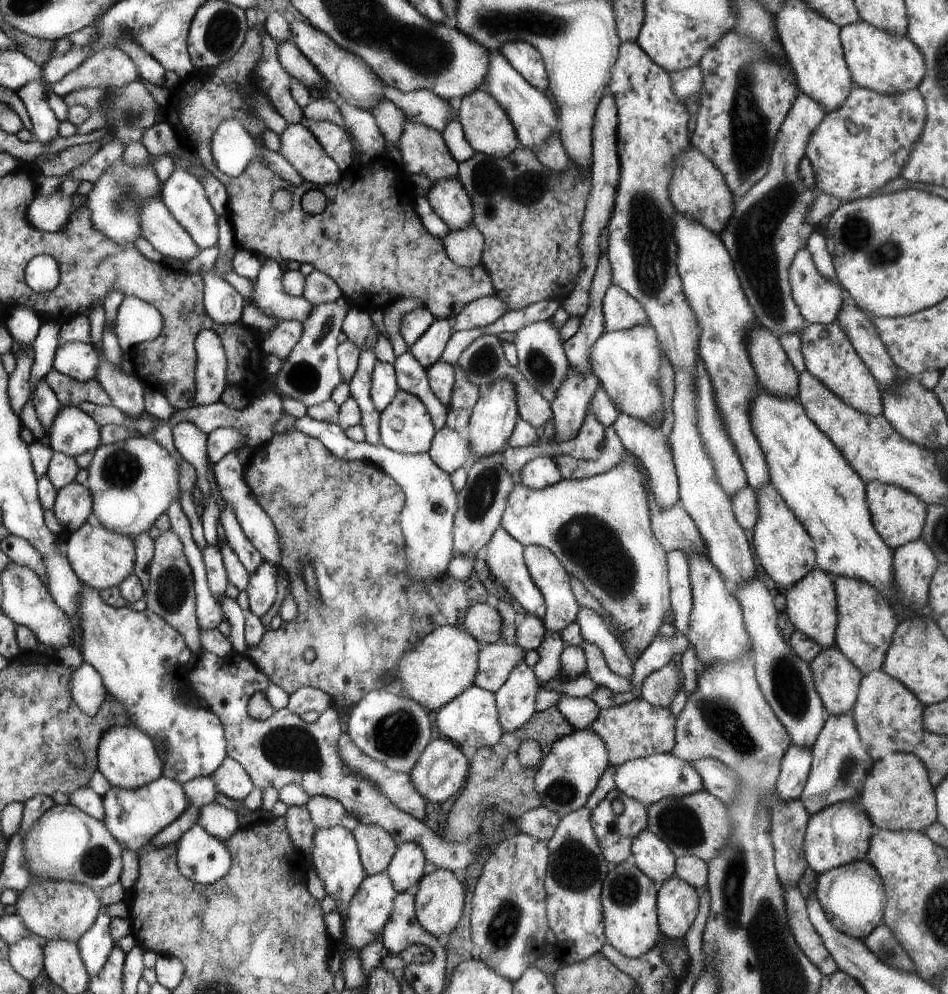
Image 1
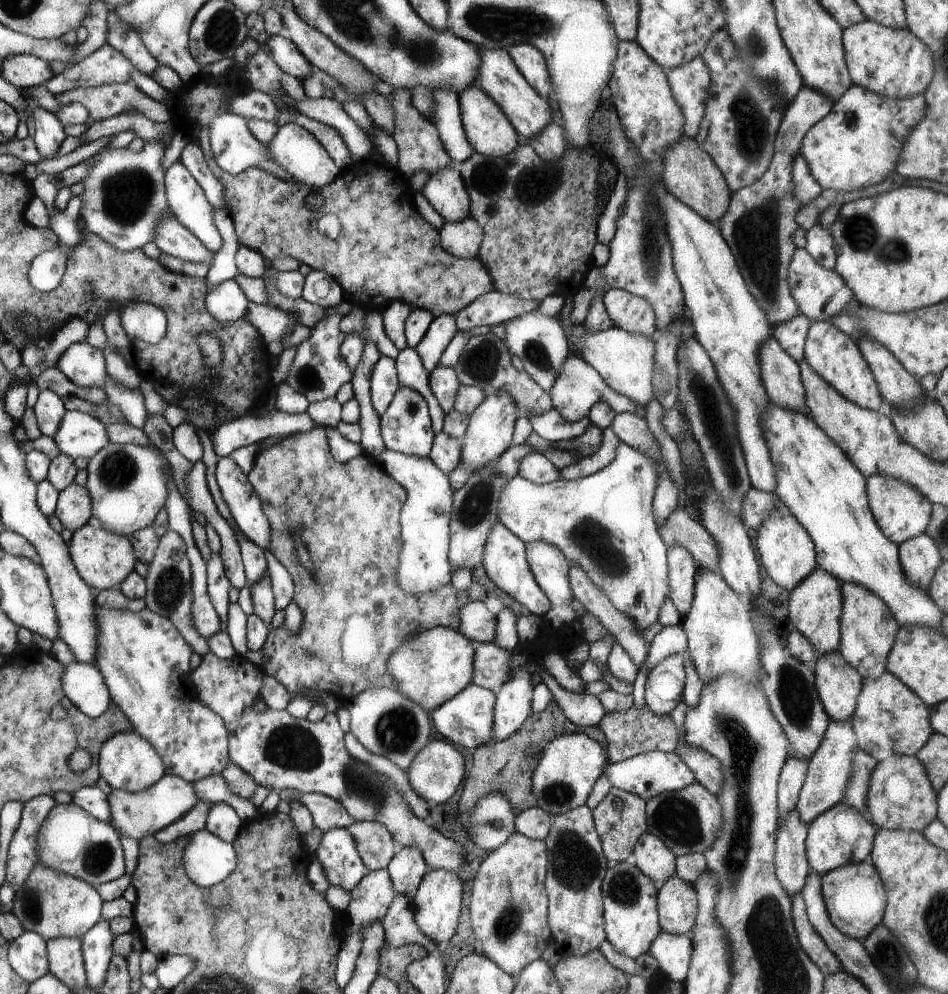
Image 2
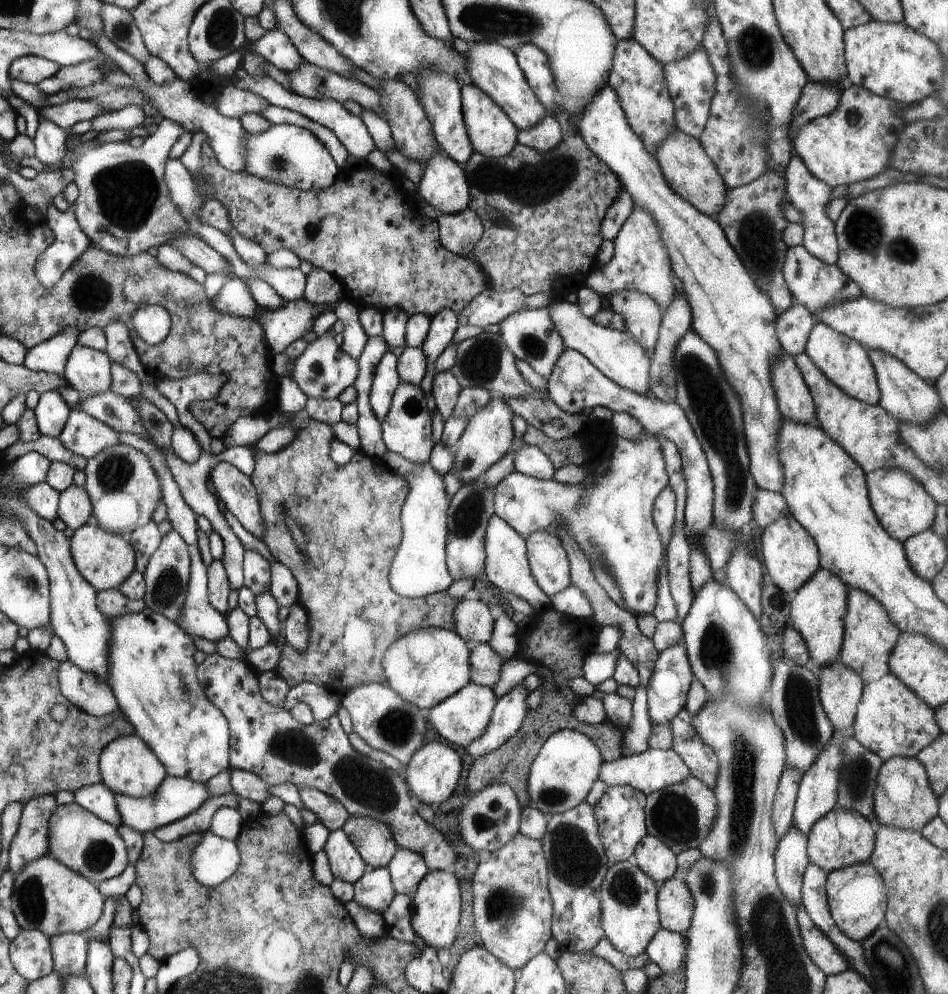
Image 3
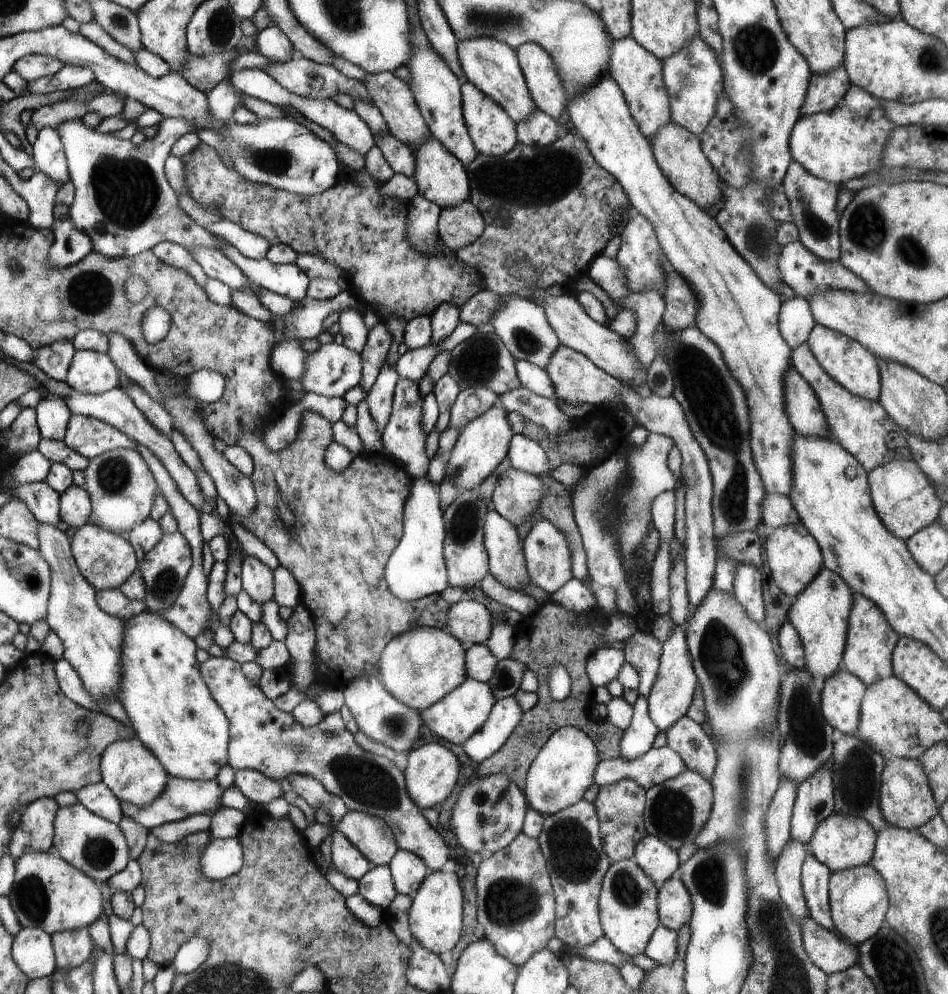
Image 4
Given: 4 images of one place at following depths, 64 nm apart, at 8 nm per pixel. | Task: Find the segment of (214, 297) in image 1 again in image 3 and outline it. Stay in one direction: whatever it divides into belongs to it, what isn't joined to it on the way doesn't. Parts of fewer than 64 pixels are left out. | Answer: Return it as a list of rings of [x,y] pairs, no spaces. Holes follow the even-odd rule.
[[[239,278],[227,280],[219,290],[219,296],[213,298],[211,304],[221,314],[229,314],[229,316],[237,316],[237,318],[255,318],[261,312],[259,304],[253,300],[247,284]]]

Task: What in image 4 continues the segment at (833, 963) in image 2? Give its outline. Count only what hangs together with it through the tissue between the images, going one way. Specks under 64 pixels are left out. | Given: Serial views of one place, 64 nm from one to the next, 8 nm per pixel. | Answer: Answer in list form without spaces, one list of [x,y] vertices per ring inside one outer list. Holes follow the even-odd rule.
[[[807,918],[801,926],[803,948],[809,960],[823,970],[827,976],[853,968],[859,960],[859,948],[851,942],[839,938],[827,928],[815,924],[813,918]]]

